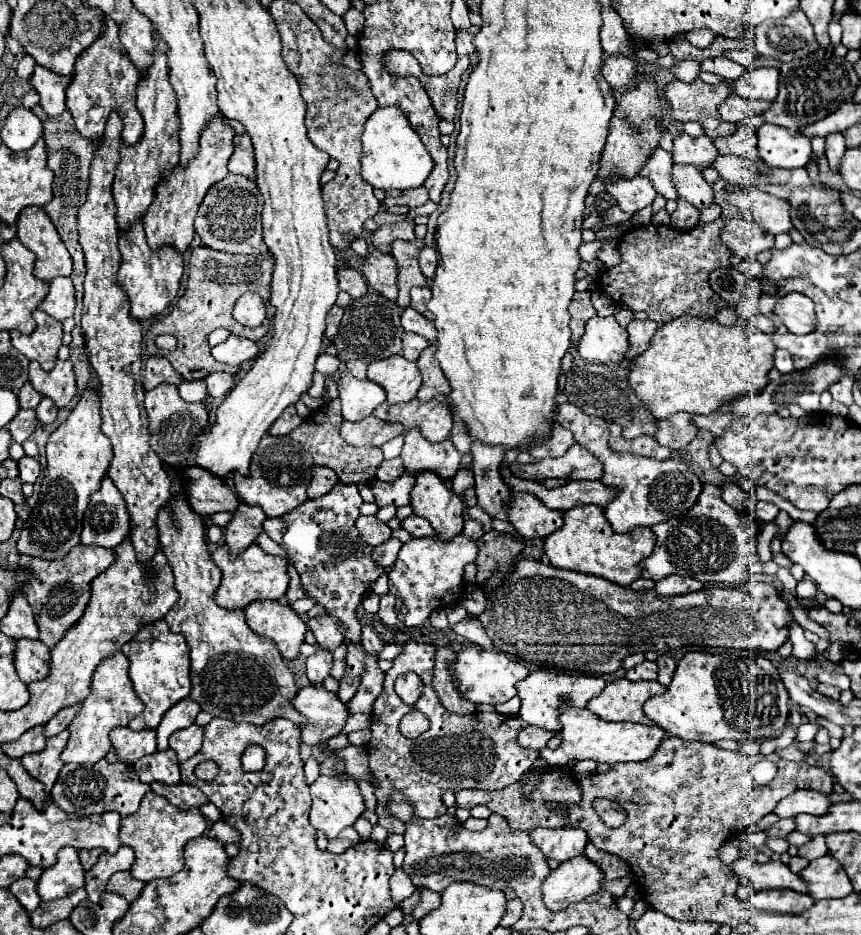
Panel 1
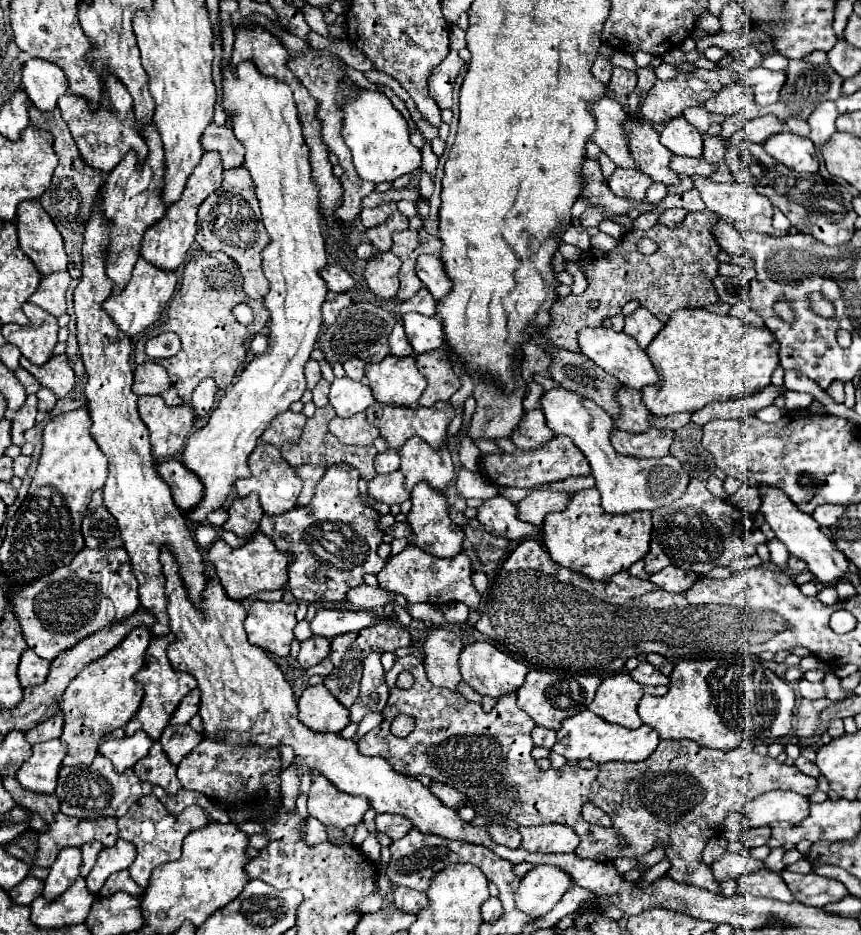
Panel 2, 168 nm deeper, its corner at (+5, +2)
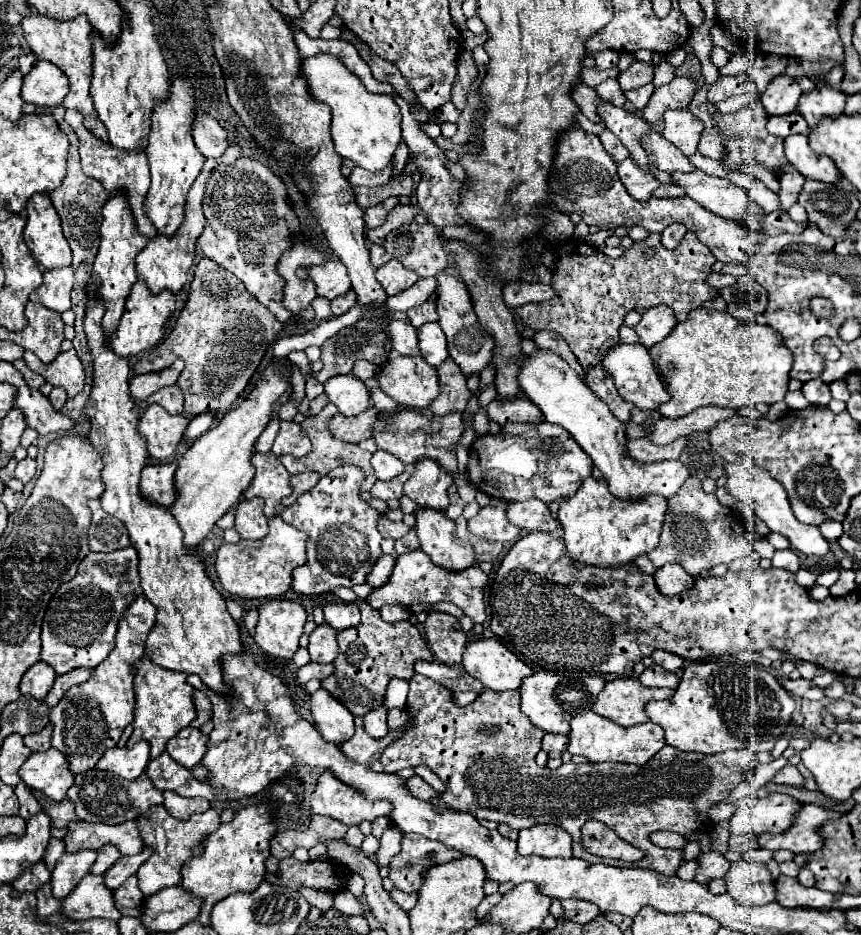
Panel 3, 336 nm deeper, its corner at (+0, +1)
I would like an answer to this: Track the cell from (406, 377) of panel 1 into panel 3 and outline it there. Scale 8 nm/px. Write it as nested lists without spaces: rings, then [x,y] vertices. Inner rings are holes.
[[[393,354],[379,374],[379,388],[405,408],[429,408],[439,396],[437,370],[423,358]]]

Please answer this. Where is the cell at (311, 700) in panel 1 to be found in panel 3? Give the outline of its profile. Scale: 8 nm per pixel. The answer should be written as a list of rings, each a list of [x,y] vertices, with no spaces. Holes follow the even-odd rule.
[[[317,690],[311,694],[311,712],[323,740],[333,744],[343,744],[355,734],[353,714],[343,708],[327,690]]]

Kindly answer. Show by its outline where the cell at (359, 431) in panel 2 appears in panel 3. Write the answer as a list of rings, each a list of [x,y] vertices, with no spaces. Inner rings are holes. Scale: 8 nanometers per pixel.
[[[371,406],[367,408],[365,412],[357,414],[357,416],[343,416],[343,414],[335,414],[331,420],[329,420],[329,430],[333,432],[333,436],[337,436],[339,440],[345,440],[345,442],[361,442],[361,440],[367,440],[371,438],[371,432],[373,432],[373,424],[377,420],[377,408]]]

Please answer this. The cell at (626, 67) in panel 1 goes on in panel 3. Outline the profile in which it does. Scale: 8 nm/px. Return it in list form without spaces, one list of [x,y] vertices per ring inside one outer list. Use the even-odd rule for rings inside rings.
[[[635,60],[625,72],[619,74],[617,82],[619,82],[621,90],[633,90],[633,88],[649,84],[653,80],[653,72],[655,72],[655,66],[651,62]]]

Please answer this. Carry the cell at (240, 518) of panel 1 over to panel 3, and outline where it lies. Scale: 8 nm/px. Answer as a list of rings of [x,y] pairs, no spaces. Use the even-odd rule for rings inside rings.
[[[241,500],[235,508],[235,530],[245,540],[261,540],[267,536],[267,516],[263,514],[263,500]]]

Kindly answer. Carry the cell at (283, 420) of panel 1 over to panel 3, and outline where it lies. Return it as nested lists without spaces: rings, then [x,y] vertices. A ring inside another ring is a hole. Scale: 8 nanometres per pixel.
[[[289,420],[289,422],[281,422],[281,428],[279,428],[279,434],[275,438],[271,452],[273,454],[291,454],[295,458],[303,458],[311,452],[311,442],[299,424]]]

